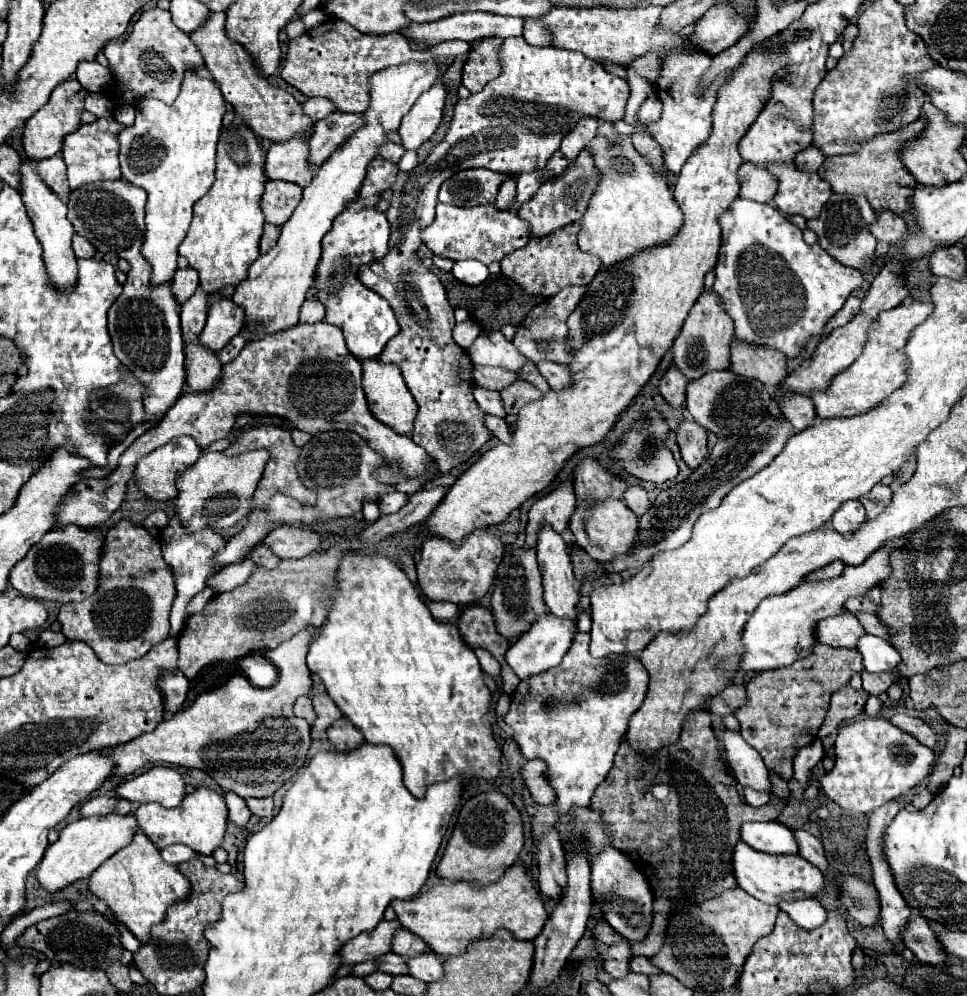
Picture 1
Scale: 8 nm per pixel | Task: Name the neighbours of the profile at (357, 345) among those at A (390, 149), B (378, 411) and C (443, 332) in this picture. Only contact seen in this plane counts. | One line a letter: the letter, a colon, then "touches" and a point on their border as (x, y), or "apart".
A: touches (389, 162)
B: touches (369, 357)
C: touches (375, 291)

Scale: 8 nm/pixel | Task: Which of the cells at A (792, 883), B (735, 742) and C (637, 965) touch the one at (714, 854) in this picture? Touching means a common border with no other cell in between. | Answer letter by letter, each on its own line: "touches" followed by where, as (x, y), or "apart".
A: touches (731, 864)
B: touches (724, 763)
C: touches (641, 955)

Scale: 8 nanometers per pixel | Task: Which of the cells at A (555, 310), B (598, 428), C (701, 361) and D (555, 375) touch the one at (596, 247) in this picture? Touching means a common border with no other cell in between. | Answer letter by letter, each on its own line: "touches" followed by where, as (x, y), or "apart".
A: apart
B: touches (659, 243)
C: apart
D: apart

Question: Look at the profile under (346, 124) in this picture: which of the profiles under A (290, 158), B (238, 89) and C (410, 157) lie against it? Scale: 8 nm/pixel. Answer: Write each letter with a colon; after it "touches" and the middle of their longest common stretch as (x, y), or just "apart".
A: touches (308, 157)
B: touches (311, 131)
C: apart

